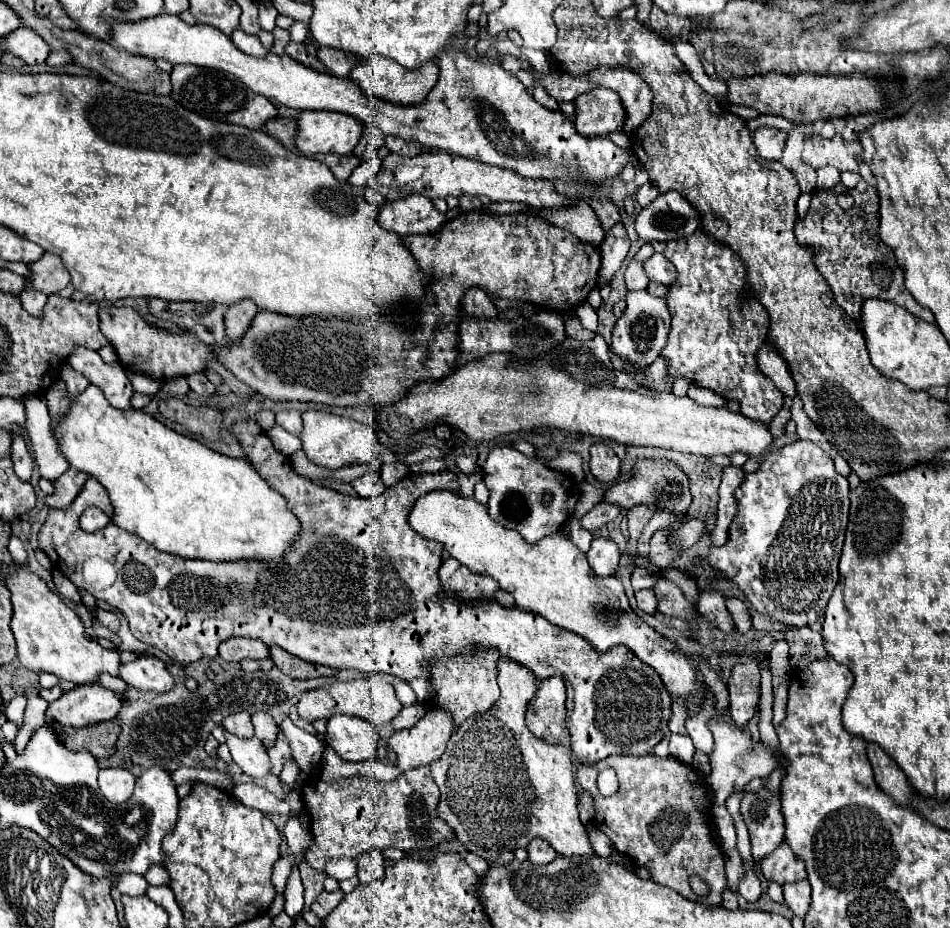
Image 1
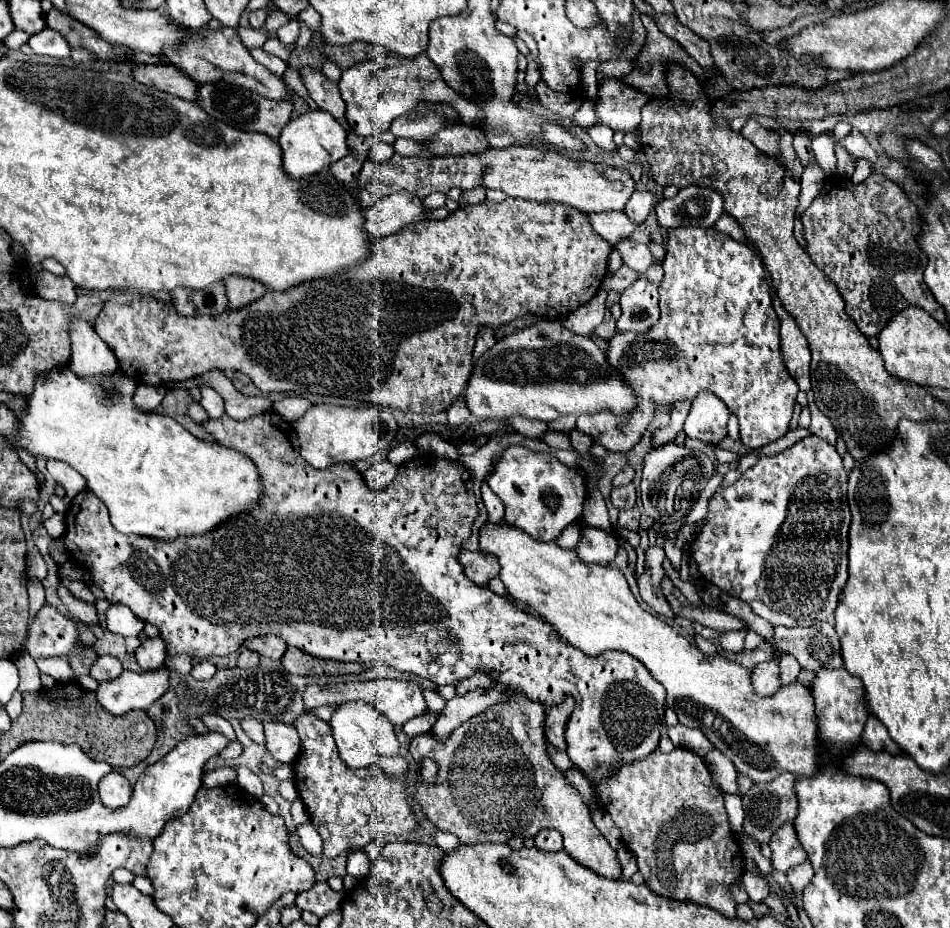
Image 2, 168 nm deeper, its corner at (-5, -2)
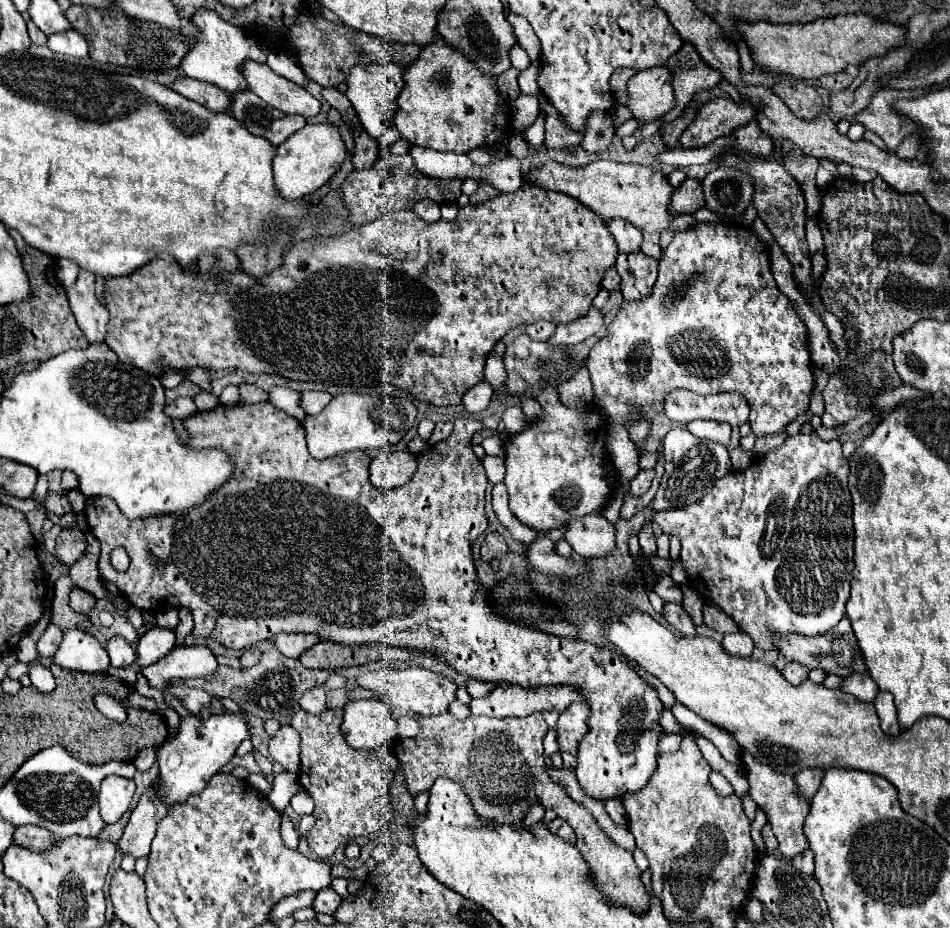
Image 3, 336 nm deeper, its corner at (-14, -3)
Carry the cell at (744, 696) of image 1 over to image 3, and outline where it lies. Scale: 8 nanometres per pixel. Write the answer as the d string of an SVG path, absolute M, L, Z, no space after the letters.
M788 662L788 666L782 670L782 676L792 684L792 686L798 686L800 682L808 680L808 668L806 666L800 666L800 662Z

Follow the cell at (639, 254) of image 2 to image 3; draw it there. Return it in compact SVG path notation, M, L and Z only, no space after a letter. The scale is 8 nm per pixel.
M620 218L608 220L606 222L610 234L614 236L618 250L620 252L632 252L632 250L640 250L640 242L642 242L642 232L636 230L630 222L624 222Z

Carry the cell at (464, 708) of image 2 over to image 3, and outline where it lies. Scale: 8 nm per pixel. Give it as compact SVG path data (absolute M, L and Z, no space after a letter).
M508 684L508 686L498 686L492 692L488 692L482 698L474 698L470 702L470 712L472 716L492 716L492 718L522 718L522 716L530 716L532 712L546 712L546 710L554 710L554 712L564 712L566 706L570 706L572 702L582 702L584 696L580 694L580 688L562 684L562 686L538 686L538 688L522 688L518 684Z

